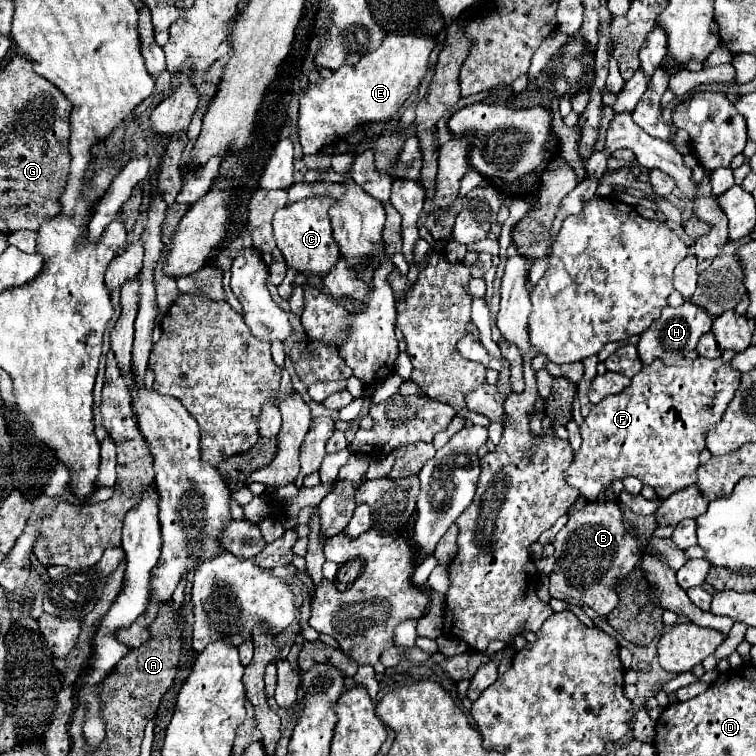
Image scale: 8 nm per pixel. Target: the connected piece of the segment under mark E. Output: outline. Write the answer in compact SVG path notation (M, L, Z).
M388 35L384 37L382 45L364 55L356 65L342 65L338 71L334 71L328 79L320 83L310 83L302 97L300 97L300 111L298 111L298 139L302 145L304 155L318 153L324 145L338 143L344 139L344 135L352 129L358 129L364 123L370 121L386 121L396 115L396 111L404 105L404 101L420 87L428 73L428 57L434 49L434 39L430 37L416 37L416 35Z

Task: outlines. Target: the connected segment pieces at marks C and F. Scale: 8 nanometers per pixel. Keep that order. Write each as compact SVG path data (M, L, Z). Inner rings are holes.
M314 195L302 201L296 201L284 209L278 209L274 215L274 237L276 245L282 251L286 265L294 267L296 271L308 271L314 275L324 275L332 269L336 259L340 257L338 245L334 245L332 225L328 209L334 205L334 199L328 195Z
M722 357L678 359L678 363L672 365L666 365L662 359L658 359L650 365L644 365L642 371L632 377L630 387L618 395L602 399L598 405L592 405L590 415L580 427L582 447L580 453L574 455L572 467L566 471L566 481L588 501L596 501L602 489L608 489L614 481L622 481L626 477L636 477L644 485L652 487L658 499L668 499L672 493L686 489L688 485L696 483L696 469L700 465L698 453L706 447L702 433L722 419L730 399L734 397L734 391L738 389L738 383L740 371Z

